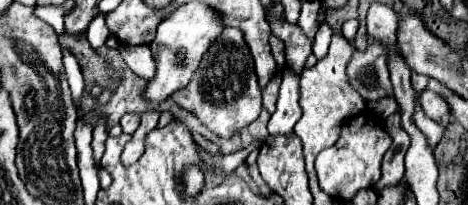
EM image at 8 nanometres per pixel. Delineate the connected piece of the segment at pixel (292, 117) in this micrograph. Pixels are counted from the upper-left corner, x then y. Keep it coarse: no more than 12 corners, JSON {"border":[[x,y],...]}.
{"border":[[283,70],[273,136],[293,134],[301,118],[299,76]]}

